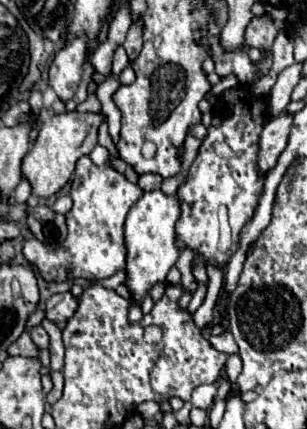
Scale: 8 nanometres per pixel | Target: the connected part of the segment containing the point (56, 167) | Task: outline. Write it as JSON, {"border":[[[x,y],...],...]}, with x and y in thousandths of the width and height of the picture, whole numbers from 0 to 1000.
{"border":[[[254,256],[137,280],[124,322],[72,382],[72,401],[104,429],[104,452],[156,462],[169,452],[189,452],[202,434],[221,429],[221,420],[235,415],[235,401],[248,396],[248,378],[267,364],[287,364],[300,345],[319,336],[313,317],[332,280],[339,280],[332,266],[287,266],[287,261],[267,266]]]}

